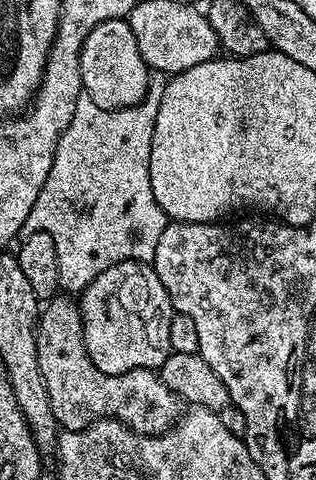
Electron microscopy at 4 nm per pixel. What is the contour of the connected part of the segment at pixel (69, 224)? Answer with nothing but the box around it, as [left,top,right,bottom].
[30,77,169,293]

